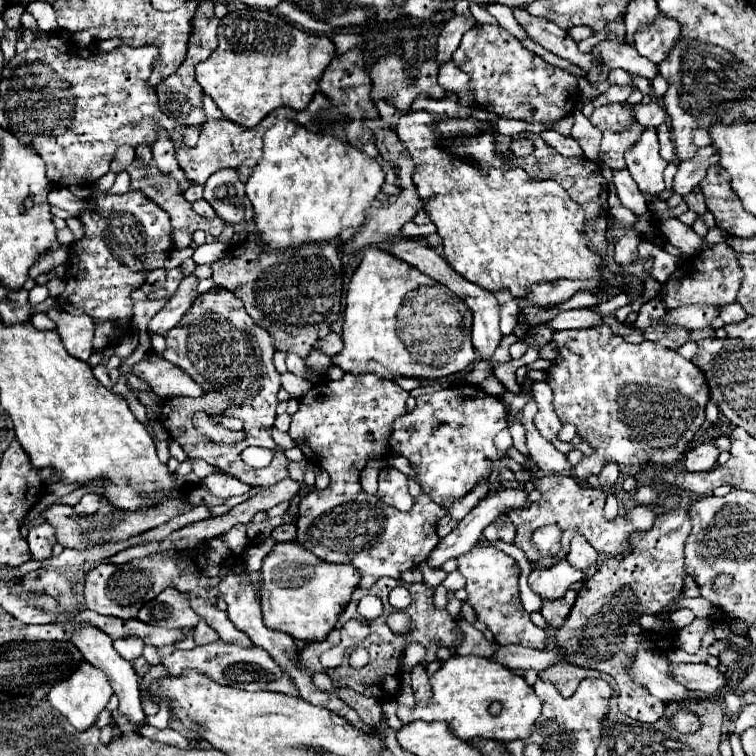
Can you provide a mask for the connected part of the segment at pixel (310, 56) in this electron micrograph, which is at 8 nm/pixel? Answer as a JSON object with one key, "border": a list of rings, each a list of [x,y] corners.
{"border":[[[265,9],[229,11],[219,23],[217,37],[219,37],[219,47],[213,51],[213,55],[207,61],[197,65],[197,83],[215,101],[215,105],[221,109],[225,119],[247,129],[259,125],[259,121],[277,107],[293,107],[299,111],[305,109],[313,99],[313,95],[319,91],[317,81],[321,73],[335,57],[335,45],[327,37],[301,31],[289,21],[275,15],[273,11],[265,11]]]}

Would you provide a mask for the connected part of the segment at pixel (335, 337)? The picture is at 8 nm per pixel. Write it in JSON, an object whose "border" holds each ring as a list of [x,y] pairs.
{"border":[[[329,333],[327,337],[319,339],[317,347],[319,347],[323,353],[327,353],[327,355],[337,355],[337,353],[343,349],[343,339],[341,339],[339,333]]]}

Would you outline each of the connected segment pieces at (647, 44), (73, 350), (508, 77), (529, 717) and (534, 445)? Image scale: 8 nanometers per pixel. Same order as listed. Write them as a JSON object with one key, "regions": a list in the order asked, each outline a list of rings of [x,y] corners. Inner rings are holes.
{"regions":[[[[659,15],[653,23],[639,27],[635,33],[635,49],[639,55],[653,63],[661,63],[679,39],[679,23],[665,15]]],[[[65,310],[58,311],[55,319],[56,331],[69,351],[69,355],[87,361],[93,353],[93,319],[89,315],[71,315]]],[[[475,25],[469,29],[455,49],[453,63],[471,75],[475,103],[481,109],[499,113],[507,119],[553,123],[571,115],[579,101],[575,75],[545,63],[539,55],[525,49],[517,37],[497,25]]],[[[455,655],[447,659],[441,665],[441,669],[431,675],[431,687],[433,687],[431,699],[419,701],[415,707],[398,705],[396,715],[403,724],[415,720],[445,721],[449,723],[451,731],[463,741],[469,741],[473,737],[485,737],[507,743],[515,739],[525,739],[541,713],[541,703],[533,687],[529,687],[525,679],[515,675],[511,669],[499,663],[491,663],[485,657]],[[493,701],[499,701],[503,705],[497,717],[489,715],[487,711]]],[[[529,405],[525,407],[523,415],[521,415],[521,425],[525,427],[525,433],[527,433],[527,449],[529,449],[529,459],[543,471],[547,473],[561,473],[561,471],[569,471],[571,465],[567,463],[567,457],[557,451],[553,447],[551,441],[543,439],[533,423],[535,419],[535,411],[537,407],[535,405]]]]}

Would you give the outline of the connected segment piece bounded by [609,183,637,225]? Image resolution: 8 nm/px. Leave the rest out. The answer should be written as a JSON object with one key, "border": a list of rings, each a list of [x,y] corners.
{"border":[[[613,183],[609,185],[609,213],[611,213],[617,221],[623,221],[623,223],[627,223],[627,225],[635,225],[635,217],[637,217],[637,215],[633,215],[629,209],[625,209],[625,207],[621,205]]]}

